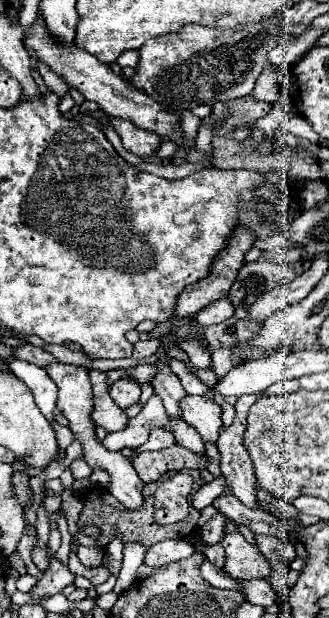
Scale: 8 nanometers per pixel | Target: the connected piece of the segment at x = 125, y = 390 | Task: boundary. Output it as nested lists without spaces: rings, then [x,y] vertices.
[[[120,378],[120,380],[116,380],[110,386],[110,396],[112,396],[112,400],[116,402],[118,408],[126,410],[126,408],[130,408],[132,404],[138,402],[138,398],[140,398],[140,386],[134,384],[132,380],[122,380]]]

